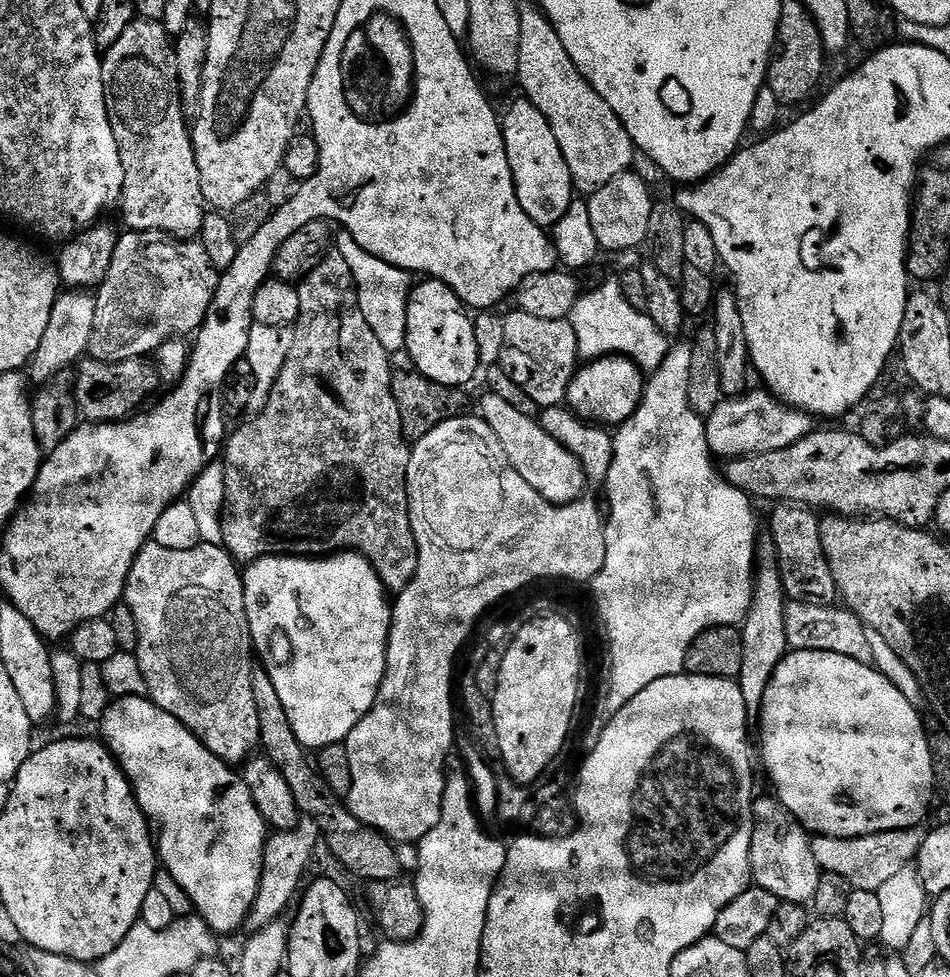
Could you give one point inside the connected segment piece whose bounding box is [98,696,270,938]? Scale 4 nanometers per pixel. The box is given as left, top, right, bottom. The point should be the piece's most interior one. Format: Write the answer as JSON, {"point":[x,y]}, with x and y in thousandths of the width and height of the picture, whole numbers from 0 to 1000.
{"point":[222,861]}

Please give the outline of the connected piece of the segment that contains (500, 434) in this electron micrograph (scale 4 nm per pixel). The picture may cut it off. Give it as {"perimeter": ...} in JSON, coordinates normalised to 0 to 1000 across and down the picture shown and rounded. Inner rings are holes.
{"perimeter":[[[516,399],[511,400],[511,405],[503,409],[503,425],[505,429],[520,440],[524,452],[528,452],[528,461],[533,461],[533,469],[537,469],[537,477],[554,489],[554,494],[562,497],[571,510],[578,512],[580,516],[603,516],[605,512],[616,507],[615,498],[620,498],[621,492],[616,487],[608,469],[592,456],[580,444],[568,435],[567,429],[562,426],[549,424],[541,420],[541,416],[535,415],[524,403]]]}

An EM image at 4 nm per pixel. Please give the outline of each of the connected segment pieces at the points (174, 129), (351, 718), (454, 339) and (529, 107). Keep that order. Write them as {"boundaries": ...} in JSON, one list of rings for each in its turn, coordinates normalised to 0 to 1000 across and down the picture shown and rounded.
{"boundaries":[[[[140,20],[137,27],[133,27],[128,39],[120,43],[108,54],[105,62],[107,68],[107,88],[109,89],[109,99],[112,100],[112,113],[116,121],[116,129],[120,133],[120,145],[124,145],[124,154],[128,162],[128,174],[131,175],[131,193],[126,200],[124,217],[131,220],[131,233],[141,237],[173,237],[176,242],[184,242],[186,246],[206,246],[213,235],[214,223],[217,218],[215,200],[211,189],[211,175],[208,166],[204,158],[202,148],[202,137],[199,126],[194,117],[194,107],[189,104],[189,85],[187,84],[187,63],[185,62],[185,46],[182,38],[178,37],[177,32],[173,30],[172,24],[167,20]]],[[[355,565],[336,571],[281,569],[264,574],[255,589],[259,633],[268,670],[297,713],[297,723],[301,723],[314,759],[322,768],[361,762],[368,747],[394,723],[406,690],[413,618],[394,579],[378,565]]],[[[451,285],[442,290],[429,304],[427,362],[436,371],[437,380],[454,390],[475,397],[492,396],[506,376],[498,327],[482,303],[464,287]]],[[[555,100],[546,101],[528,119],[533,162],[537,166],[541,194],[545,199],[545,207],[549,207],[549,215],[558,219],[566,232],[577,235],[602,210],[604,193],[600,170],[596,170],[596,162],[592,162],[592,149],[587,149],[587,141],[583,141],[583,133],[579,133],[579,125],[575,125],[571,113]]]]}

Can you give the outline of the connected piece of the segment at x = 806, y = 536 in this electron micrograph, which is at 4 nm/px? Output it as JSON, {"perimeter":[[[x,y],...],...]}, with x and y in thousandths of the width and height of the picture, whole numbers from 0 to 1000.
{"perimeter":[[[821,514],[814,520],[817,521],[813,524],[811,552],[816,556],[817,572],[821,574],[825,609],[836,618],[877,621],[882,607],[878,588],[874,588],[874,575],[869,575],[869,567],[865,563],[864,529],[845,516]]]}

